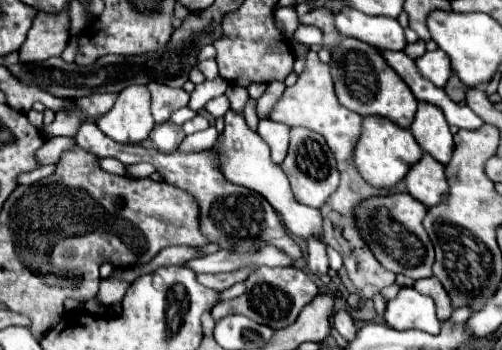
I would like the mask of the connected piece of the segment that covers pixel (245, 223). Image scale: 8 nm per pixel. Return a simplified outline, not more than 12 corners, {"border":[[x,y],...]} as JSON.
{"border":[[82,123],[84,151],[154,165],[198,203],[200,233],[252,255],[302,259],[272,205],[226,181],[208,151],[126,147]]}

